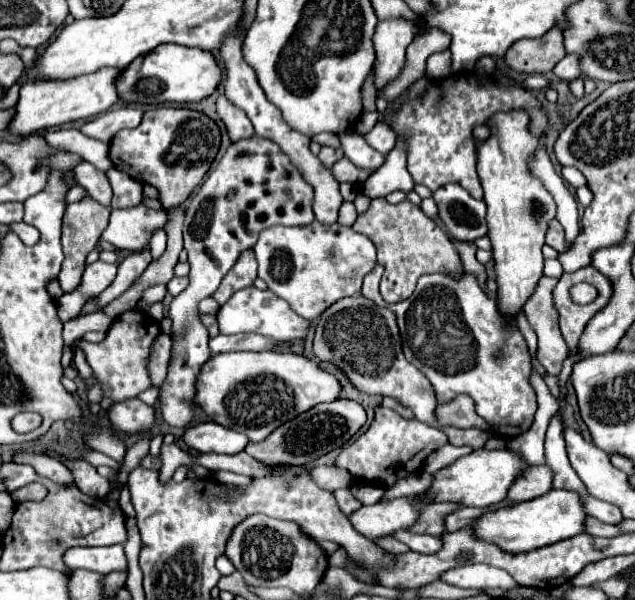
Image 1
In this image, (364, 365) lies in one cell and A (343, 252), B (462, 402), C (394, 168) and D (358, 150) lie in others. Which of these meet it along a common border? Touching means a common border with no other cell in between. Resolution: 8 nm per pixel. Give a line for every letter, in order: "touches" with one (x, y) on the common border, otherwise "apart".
A: touches (335, 302)
B: touches (456, 425)
C: apart
D: apart

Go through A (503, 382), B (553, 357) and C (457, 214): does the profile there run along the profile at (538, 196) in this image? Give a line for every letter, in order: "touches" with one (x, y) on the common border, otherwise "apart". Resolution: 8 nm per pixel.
A: touches (502, 314)
B: touches (532, 293)
C: touches (485, 216)

